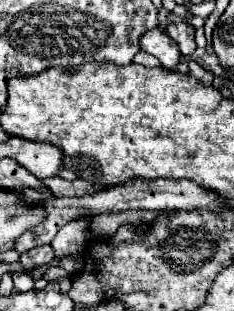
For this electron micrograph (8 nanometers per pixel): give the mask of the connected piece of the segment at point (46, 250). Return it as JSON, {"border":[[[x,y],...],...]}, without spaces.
{"border":[[[40,246],[40,248],[32,248],[30,252],[22,254],[20,262],[24,264],[26,270],[34,270],[34,268],[38,268],[42,264],[50,264],[52,258],[54,258],[52,246]]]}

